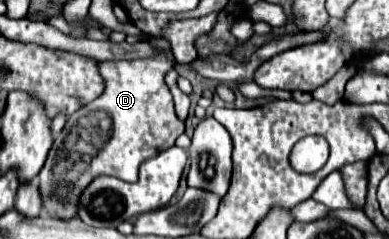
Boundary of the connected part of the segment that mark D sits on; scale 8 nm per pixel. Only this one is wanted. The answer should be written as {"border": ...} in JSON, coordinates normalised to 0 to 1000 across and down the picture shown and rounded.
{"border":[[[388,163],[388,188],[398,222],[378,247],[265,255],[254,272],[270,331],[265,397],[172,498],[100,724],[100,808],[116,900],[141,900],[147,916],[198,908],[203,816],[254,732],[347,766],[357,690],[445,615],[450,582],[476,548],[476,515],[450,481],[445,406],[424,347],[429,297],[445,289],[440,180]]]}

